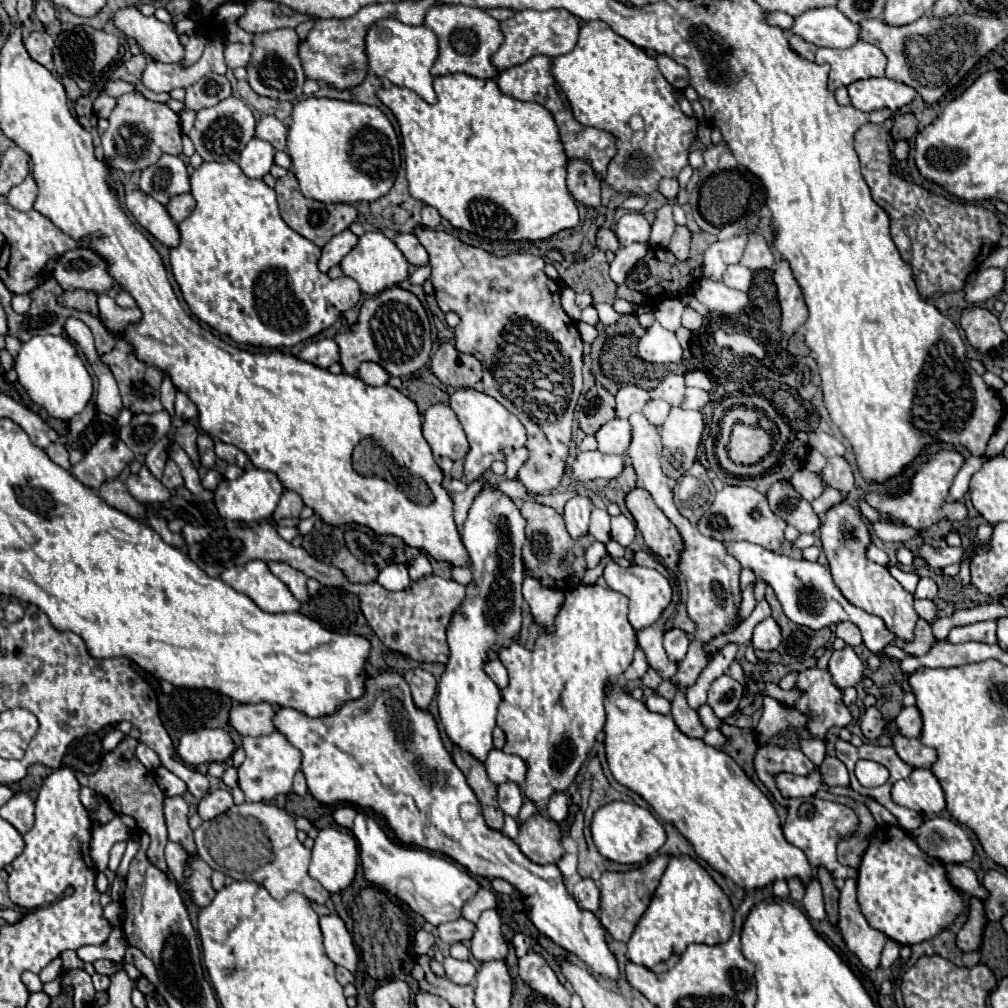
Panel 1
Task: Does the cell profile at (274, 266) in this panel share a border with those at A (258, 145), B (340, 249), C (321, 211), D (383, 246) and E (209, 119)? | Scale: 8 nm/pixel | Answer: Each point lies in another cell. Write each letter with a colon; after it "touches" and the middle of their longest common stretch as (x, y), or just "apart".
A: touches (246, 174)
B: touches (318, 262)
C: touches (291, 227)
D: touches (354, 281)
E: touches (221, 162)

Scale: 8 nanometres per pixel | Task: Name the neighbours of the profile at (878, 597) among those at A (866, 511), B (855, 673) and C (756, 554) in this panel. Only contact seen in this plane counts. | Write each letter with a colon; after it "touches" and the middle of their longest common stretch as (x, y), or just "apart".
A: touches (862, 516)
B: apart
C: touches (860, 607)

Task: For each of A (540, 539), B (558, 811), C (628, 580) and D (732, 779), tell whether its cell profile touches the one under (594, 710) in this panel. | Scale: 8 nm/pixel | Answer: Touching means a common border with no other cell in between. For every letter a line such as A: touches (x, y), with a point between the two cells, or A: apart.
A: touches (574, 588)
B: touches (551, 799)
C: touches (628, 604)
D: touches (604, 700)

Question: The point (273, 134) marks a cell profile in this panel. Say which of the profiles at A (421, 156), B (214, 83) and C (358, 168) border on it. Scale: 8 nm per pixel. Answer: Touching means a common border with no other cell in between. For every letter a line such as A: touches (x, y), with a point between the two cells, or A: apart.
A: apart
B: apart
C: touches (286, 138)

